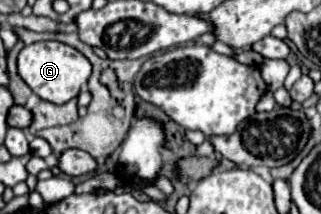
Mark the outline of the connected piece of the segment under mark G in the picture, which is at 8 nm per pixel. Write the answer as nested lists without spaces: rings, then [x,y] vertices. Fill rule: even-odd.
[[[40,41],[26,45],[18,53],[18,73],[24,79],[24,83],[44,101],[50,101],[54,105],[64,105],[70,99],[74,99],[82,85],[88,83],[92,75],[90,61],[74,47],[60,43],[60,41]]]

